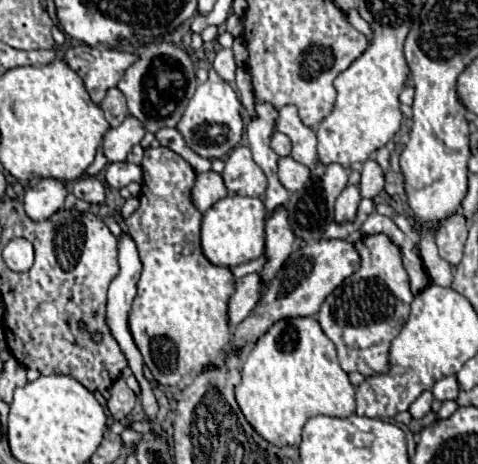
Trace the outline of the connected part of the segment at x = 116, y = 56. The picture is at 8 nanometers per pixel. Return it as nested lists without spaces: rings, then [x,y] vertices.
[[[76,45],[64,53],[68,65],[84,79],[86,89],[96,105],[102,103],[106,91],[116,87],[124,71],[136,63],[134,53],[124,53],[116,49],[98,51],[90,45]]]

